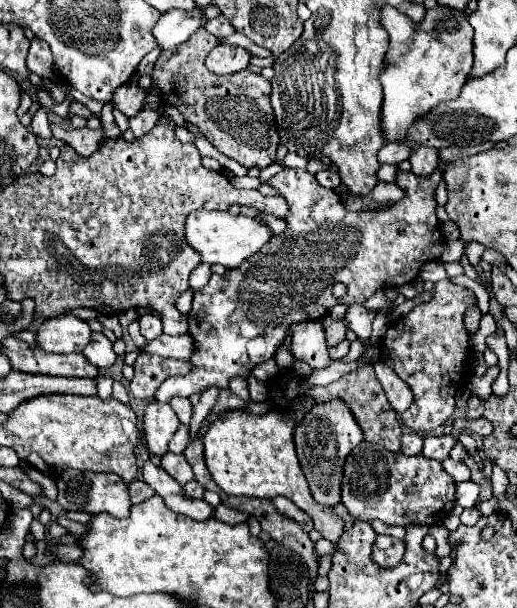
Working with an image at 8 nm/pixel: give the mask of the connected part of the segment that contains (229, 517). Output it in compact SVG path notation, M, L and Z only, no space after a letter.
M221 503L214 508L214 517L222 522L230 523L230 525L236 525L240 519L242 520L239 523L246 522L250 515L245 513L238 515L236 509L226 507Z

